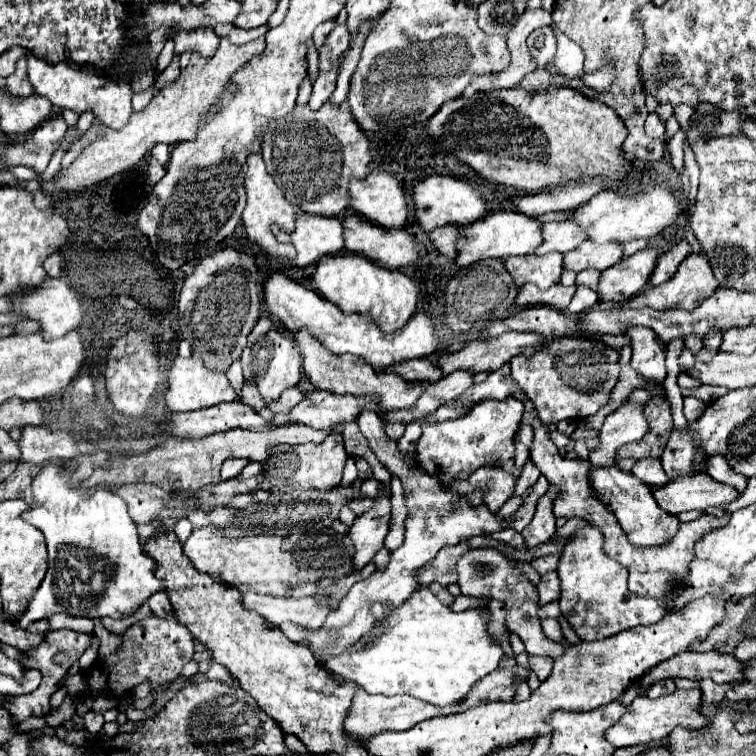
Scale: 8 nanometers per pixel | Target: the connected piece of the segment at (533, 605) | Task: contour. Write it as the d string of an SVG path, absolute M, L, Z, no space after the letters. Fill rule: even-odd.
M470 550L468 554L464 554L464 558L460 558L458 566L458 584L462 588L462 594L466 596L476 596L476 598L498 598L502 602L506 602L506 626L510 632L518 634L520 640L526 646L528 654L536 654L536 656L548 656L552 660L560 658L566 650L564 644L558 644L554 640L548 640L546 634L542 632L540 626L540 618L538 618L538 592L536 586L528 580L528 576L524 572L520 572L516 568L516 564L512 560L506 560L504 554L496 552L496 550ZM474 564L482 564L484 576L478 576L478 568Z

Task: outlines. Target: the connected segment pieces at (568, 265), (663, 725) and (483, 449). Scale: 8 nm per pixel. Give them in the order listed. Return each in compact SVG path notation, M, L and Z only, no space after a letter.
M584 240L578 248L570 250L564 256L564 268L572 270L572 272L580 272L586 268L594 268L594 270L602 272L620 260L622 260L622 246L620 244L616 244L616 242L594 244L594 242Z
M676 690L674 694L650 700L648 696L638 696L630 706L624 718L618 722L618 726L612 726L606 734L608 742L614 744L616 748L622 746L634 746L642 742L658 742L666 738L676 726L684 726L690 730L706 730L708 728L708 718L700 712L702 704L702 692L700 690Z
M488 398L456 420L422 424L422 436L416 442L416 464L444 486L450 486L456 480L466 480L480 466L500 466L518 478L520 470L514 464L514 436L522 412L524 406L520 400Z

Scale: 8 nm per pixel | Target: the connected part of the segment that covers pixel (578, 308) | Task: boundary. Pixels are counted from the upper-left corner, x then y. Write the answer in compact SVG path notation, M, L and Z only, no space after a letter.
M576 286L576 292L574 292L574 298L570 302L570 306L566 308L568 314L582 314L586 310L590 310L592 306L596 306L598 302L598 294L586 286Z

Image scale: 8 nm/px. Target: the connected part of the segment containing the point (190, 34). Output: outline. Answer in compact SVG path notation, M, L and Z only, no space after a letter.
M194 28L194 30L168 30L166 40L174 42L174 54L180 56L184 52L200 54L204 58L212 58L212 54L220 46L220 38L214 28Z

